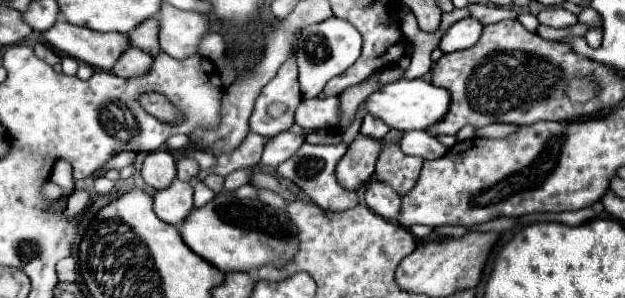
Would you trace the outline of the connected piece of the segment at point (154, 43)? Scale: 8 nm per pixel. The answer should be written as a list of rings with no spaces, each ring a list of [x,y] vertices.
[[[148,19],[144,21],[144,25],[138,25],[134,31],[128,33],[132,47],[140,47],[144,51],[148,51],[152,57],[156,57],[162,49],[158,43],[158,31],[160,31],[160,23],[158,19]]]

